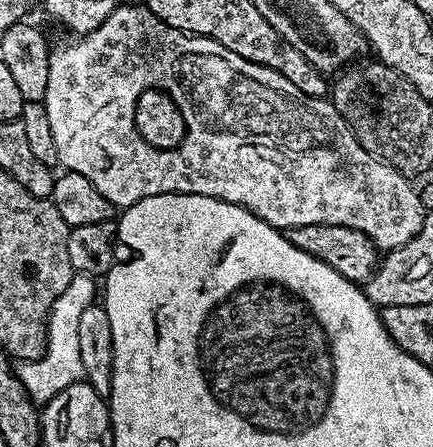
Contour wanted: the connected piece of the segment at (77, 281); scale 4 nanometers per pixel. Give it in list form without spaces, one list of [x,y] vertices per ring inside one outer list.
[[[73,274],[70,285],[66,285],[66,289],[58,297],[58,301],[54,301],[52,312],[48,315],[49,328],[60,331],[68,331],[68,335],[49,334],[48,347],[44,350],[44,355],[40,359],[24,361],[16,367],[16,376],[22,381],[22,385],[28,390],[28,395],[38,405],[49,403],[54,397],[58,397],[58,393],[62,393],[62,389],[66,389],[70,385],[81,382],[82,375],[75,366],[67,367],[64,363],[75,364],[78,359],[78,337],[74,334],[78,329],[78,317],[82,317],[91,303],[97,302],[98,299],[98,283],[93,276]]]

